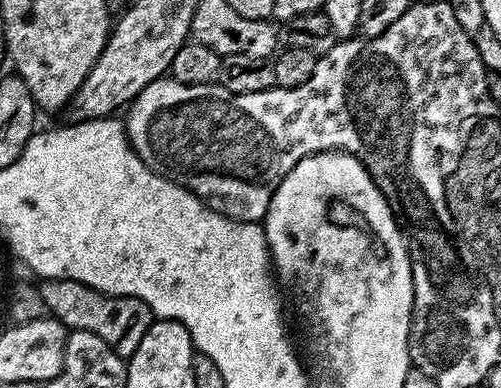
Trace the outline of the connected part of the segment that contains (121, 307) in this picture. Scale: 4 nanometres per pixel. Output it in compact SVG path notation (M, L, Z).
M48 278L39 281L37 287L49 317L57 318L66 326L67 331L83 330L91 339L99 338L102 342L118 346L114 348L123 360L129 360L133 356L139 339L152 321L150 309L138 298L105 294L67 278Z

